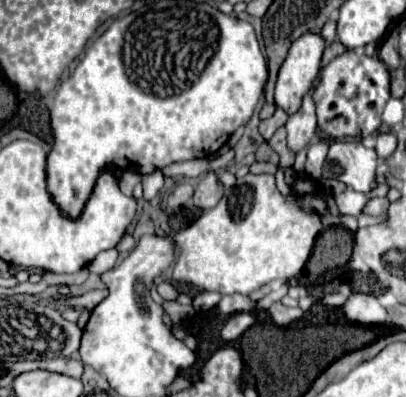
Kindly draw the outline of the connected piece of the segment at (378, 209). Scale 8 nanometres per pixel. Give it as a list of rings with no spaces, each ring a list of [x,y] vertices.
[[[374,197],[374,199],[368,199],[368,201],[366,201],[362,213],[364,213],[364,215],[370,215],[370,217],[386,217],[386,215],[388,215],[388,205],[390,205],[388,199],[378,199],[378,197]]]

